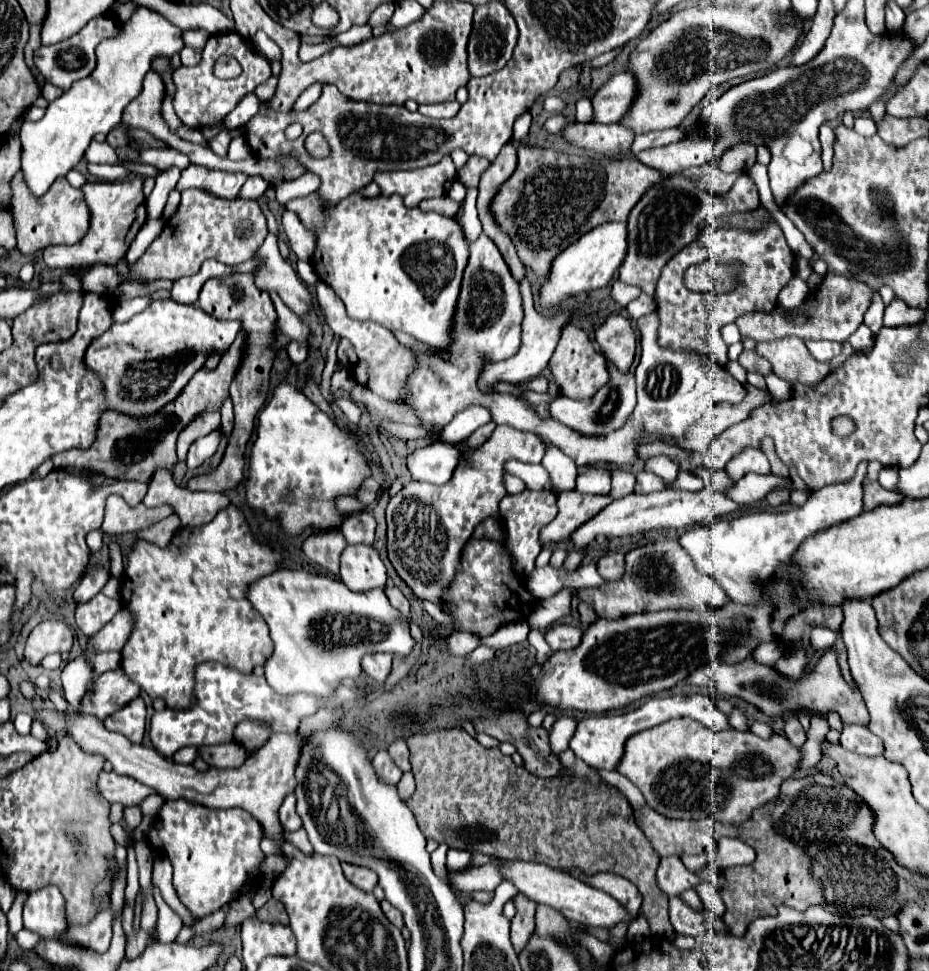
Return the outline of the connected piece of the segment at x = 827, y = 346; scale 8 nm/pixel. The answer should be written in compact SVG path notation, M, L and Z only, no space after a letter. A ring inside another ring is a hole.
M805 340L805 346L809 348L811 356L819 362L827 362L835 356L841 354L841 344L839 342L827 342L827 340L819 340L819 342L813 342L813 340Z

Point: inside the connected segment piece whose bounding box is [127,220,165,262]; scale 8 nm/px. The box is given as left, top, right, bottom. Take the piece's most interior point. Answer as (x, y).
(151, 229)

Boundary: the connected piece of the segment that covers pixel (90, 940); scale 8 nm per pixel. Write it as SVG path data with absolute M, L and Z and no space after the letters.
M109 906L107 910L99 912L95 920L91 920L85 926L69 926L67 928L67 940L69 942L77 942L79 946L87 946L93 948L97 952L105 952L109 948L111 942L111 934L113 934L113 906Z

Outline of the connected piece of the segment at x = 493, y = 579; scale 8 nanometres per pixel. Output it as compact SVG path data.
M469 540L463 548L461 566L451 582L443 602L451 604L451 616L455 624L451 628L439 626L439 634L451 634L453 630L477 632L479 636L493 634L501 624L527 618L531 612L531 596L511 570L511 558L501 542L495 540Z

